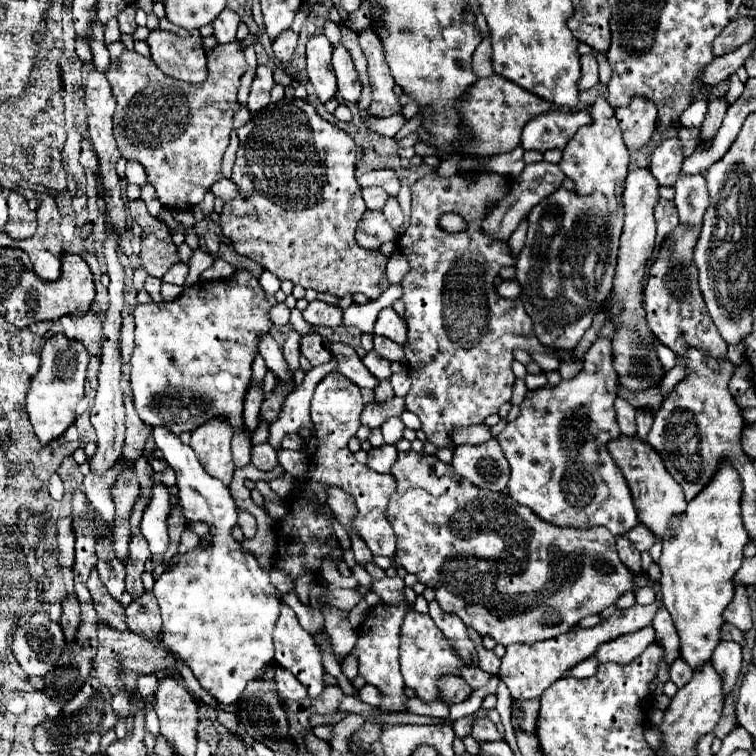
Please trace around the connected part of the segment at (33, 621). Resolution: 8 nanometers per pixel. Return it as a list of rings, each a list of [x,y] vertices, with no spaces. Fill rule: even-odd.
[[[40,611],[34,613],[24,625],[16,627],[12,653],[26,675],[44,677],[54,669],[62,645],[62,627],[54,623],[46,611]]]

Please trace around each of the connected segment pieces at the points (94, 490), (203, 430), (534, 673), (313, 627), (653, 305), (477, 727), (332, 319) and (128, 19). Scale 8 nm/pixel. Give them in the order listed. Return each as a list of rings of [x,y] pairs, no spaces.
[[[120,459],[104,477],[94,477],[92,473],[84,477],[84,493],[94,505],[94,509],[100,513],[100,517],[106,519],[110,533],[114,525],[114,503],[110,497],[110,489],[114,485],[114,477],[118,477],[118,473],[122,473],[122,469],[126,467],[132,467],[132,463],[126,463],[124,459]]]
[[[214,419],[194,429],[190,441],[190,447],[194,449],[206,473],[220,479],[226,487],[230,485],[234,473],[234,463],[230,453],[232,435],[234,431],[230,431],[230,425],[224,419]]]
[[[634,605],[630,609],[624,611],[616,611],[612,617],[604,619],[602,623],[598,623],[592,629],[572,629],[570,633],[564,633],[562,637],[554,637],[550,641],[538,641],[538,645],[508,645],[506,653],[502,657],[502,665],[500,665],[500,679],[508,685],[510,693],[514,699],[538,699],[556,679],[564,677],[566,671],[570,671],[576,663],[592,657],[596,653],[596,649],[602,643],[608,643],[620,635],[626,633],[634,633],[646,625],[652,623],[652,617],[656,615],[658,605]]]
[[[292,591],[292,593],[286,593],[282,599],[288,607],[292,607],[292,609],[296,611],[296,617],[298,617],[300,625],[302,625],[310,635],[316,635],[318,631],[324,631],[324,617],[322,617],[322,613],[314,613],[312,607],[302,605],[302,603],[298,601],[298,597],[296,597],[294,591]]]
[[[678,225],[664,239],[666,245],[660,247],[658,257],[650,267],[650,275],[648,275],[648,283],[646,283],[646,291],[644,291],[646,319],[648,319],[648,325],[654,331],[656,339],[662,345],[666,345],[668,349],[672,349],[678,357],[684,357],[686,349],[694,347],[706,357],[724,361],[728,345],[720,337],[718,329],[714,327],[712,317],[702,299],[702,291],[698,287],[698,269],[696,269],[696,263],[692,257],[698,237],[700,237],[700,229],[688,229],[688,227]]]
[[[476,713],[476,719],[472,723],[472,733],[470,733],[478,743],[488,743],[488,741],[502,741],[502,733],[496,729],[496,725],[488,717],[480,717]]]
[[[312,301],[304,311],[304,321],[310,325],[322,325],[322,327],[338,327],[342,325],[342,309],[336,305],[328,305],[322,301]]]
[[[128,5],[126,9],[122,9],[118,13],[118,27],[122,33],[134,33],[136,31],[136,21],[134,21],[134,13],[136,13],[136,5]]]

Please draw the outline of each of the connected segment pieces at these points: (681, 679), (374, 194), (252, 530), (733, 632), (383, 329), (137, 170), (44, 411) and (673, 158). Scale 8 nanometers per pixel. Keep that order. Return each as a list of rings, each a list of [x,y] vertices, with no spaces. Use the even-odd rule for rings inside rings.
[[[676,659],[670,667],[670,679],[676,683],[676,687],[684,687],[692,679],[692,673],[694,671],[690,669],[690,665],[686,665],[686,661],[682,659]]]
[[[362,187],[362,199],[368,209],[382,209],[388,193],[382,187]]]
[[[238,511],[238,525],[242,527],[246,539],[252,539],[256,535],[256,519],[250,513]]]
[[[726,623],[722,629],[722,639],[726,641],[736,641],[740,647],[744,647],[746,639],[744,639],[744,631],[740,631],[738,627],[734,627],[732,623]]]
[[[386,307],[380,311],[374,333],[380,333],[380,335],[392,339],[398,345],[406,343],[406,323],[404,323],[404,319],[400,319],[396,315],[396,311],[392,307]]]
[[[128,161],[126,181],[134,183],[134,185],[144,185],[146,183],[146,171],[142,169],[142,165],[138,165],[138,161]]]
[[[62,333],[50,337],[42,347],[42,365],[32,377],[26,411],[34,425],[34,431],[42,445],[48,445],[52,439],[58,439],[76,419],[76,405],[84,397],[84,381],[88,371],[88,355],[82,343],[66,339]]]
[[[670,137],[662,141],[660,147],[656,147],[650,163],[650,173],[660,187],[672,187],[678,179],[680,169],[682,169],[682,143],[680,139]]]

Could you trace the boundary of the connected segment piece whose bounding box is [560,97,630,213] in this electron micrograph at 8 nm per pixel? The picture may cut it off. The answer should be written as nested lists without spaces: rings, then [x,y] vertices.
[[[598,97],[590,105],[590,115],[592,115],[592,125],[584,125],[576,131],[572,141],[564,149],[564,157],[560,161],[560,169],[566,173],[576,183],[576,193],[578,195],[588,195],[594,191],[600,191],[608,197],[608,209],[610,213],[616,213],[618,201],[616,201],[616,185],[622,183],[628,175],[628,149],[622,141],[622,133],[618,127],[618,121],[614,117],[614,107],[604,99]]]

